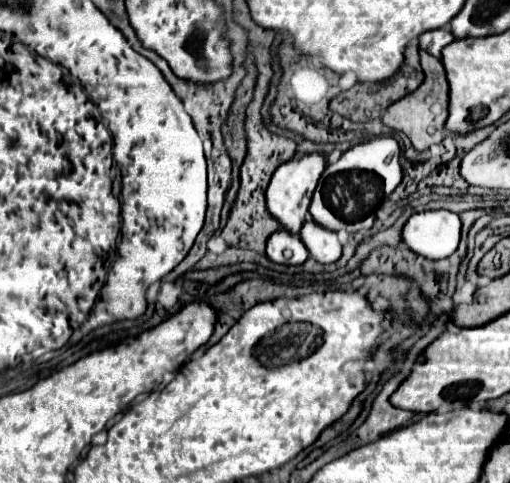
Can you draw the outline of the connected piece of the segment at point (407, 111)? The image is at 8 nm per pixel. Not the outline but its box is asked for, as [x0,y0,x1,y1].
[383,51,449,151]

